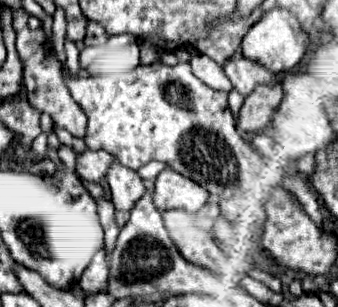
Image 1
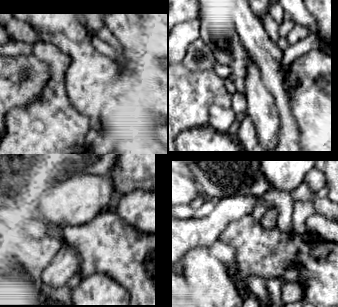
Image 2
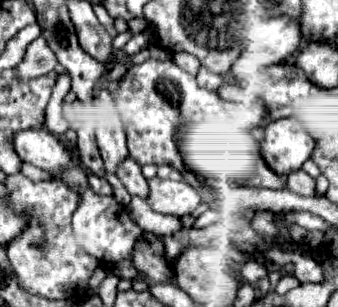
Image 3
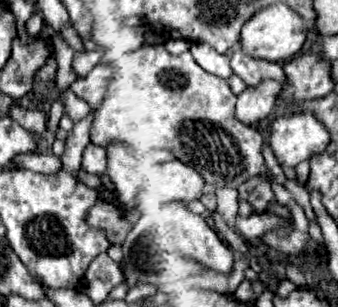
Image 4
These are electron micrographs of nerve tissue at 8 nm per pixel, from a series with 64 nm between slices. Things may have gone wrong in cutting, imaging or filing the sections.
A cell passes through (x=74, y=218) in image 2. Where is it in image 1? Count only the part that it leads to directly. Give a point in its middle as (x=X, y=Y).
(x=277, y=42)

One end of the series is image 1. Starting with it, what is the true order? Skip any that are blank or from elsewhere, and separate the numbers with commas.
1, 4, 3, 2

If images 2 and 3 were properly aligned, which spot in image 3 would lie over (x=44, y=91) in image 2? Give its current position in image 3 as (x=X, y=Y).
(x=49, y=231)

